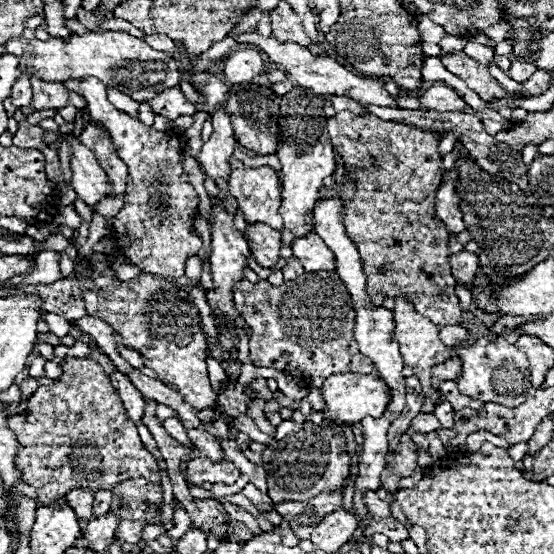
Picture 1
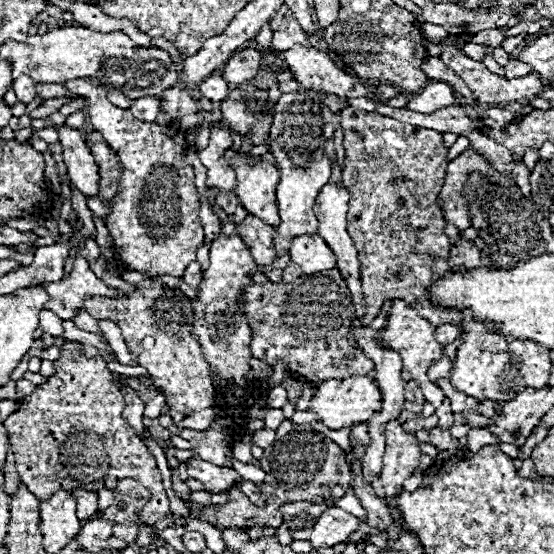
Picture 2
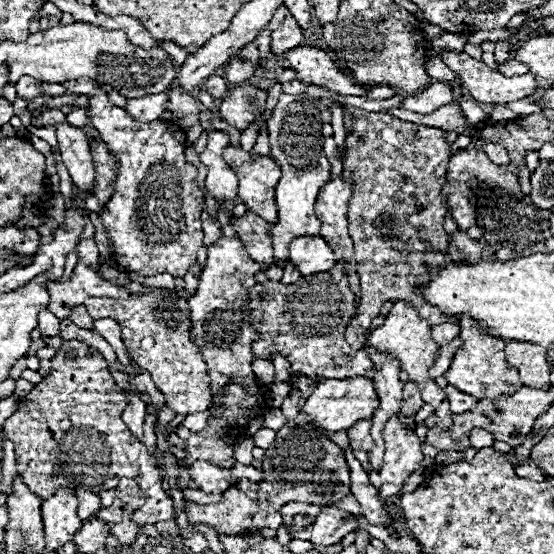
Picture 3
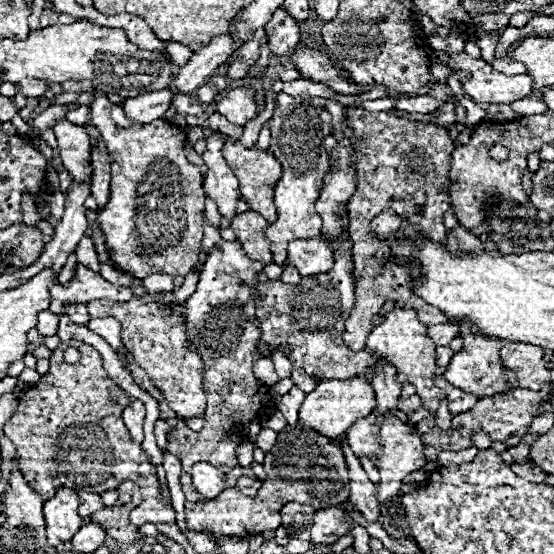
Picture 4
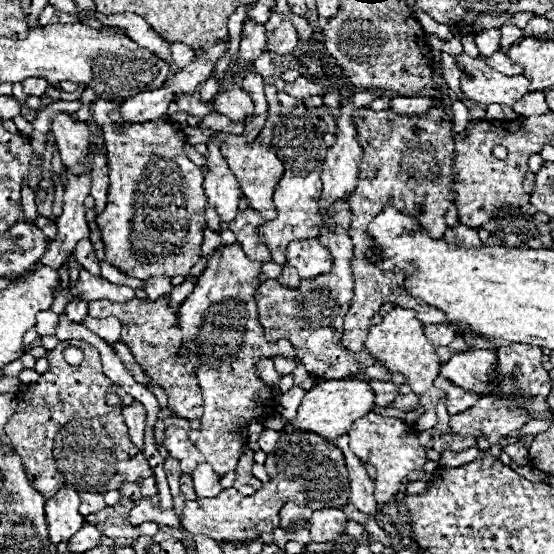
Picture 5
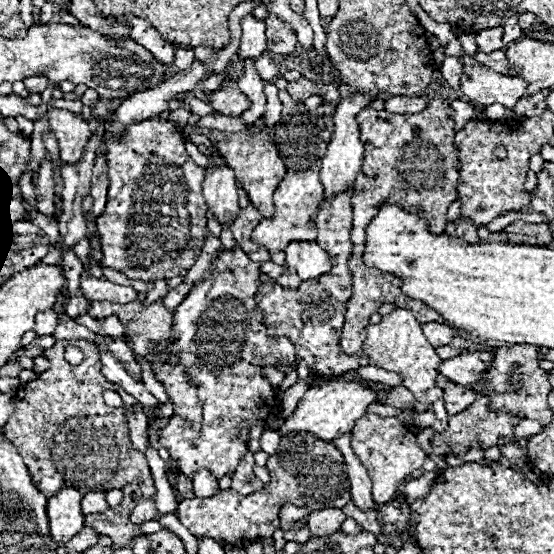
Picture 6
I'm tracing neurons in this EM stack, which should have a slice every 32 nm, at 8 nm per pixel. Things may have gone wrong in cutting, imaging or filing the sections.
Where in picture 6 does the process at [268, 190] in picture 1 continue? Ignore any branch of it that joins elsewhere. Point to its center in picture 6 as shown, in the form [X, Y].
[254, 155]

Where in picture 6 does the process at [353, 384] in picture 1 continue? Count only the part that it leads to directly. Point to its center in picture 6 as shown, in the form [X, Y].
[328, 412]

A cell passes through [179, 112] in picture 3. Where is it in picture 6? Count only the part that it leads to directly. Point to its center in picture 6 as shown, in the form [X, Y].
[200, 107]

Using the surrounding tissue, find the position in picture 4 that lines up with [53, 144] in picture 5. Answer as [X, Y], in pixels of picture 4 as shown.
[53, 144]

